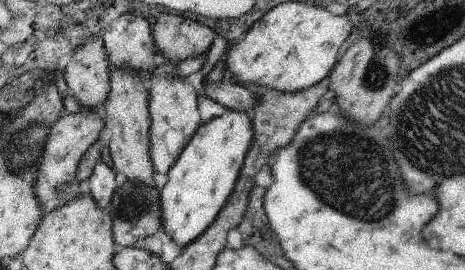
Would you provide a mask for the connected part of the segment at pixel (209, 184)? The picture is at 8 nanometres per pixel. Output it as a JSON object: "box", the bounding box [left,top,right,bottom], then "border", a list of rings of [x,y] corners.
{"box":[160,109,254,249],"border":[[[226,109],[226,113],[220,117],[214,117],[208,123],[200,123],[188,145],[180,151],[176,163],[166,173],[168,181],[160,191],[164,219],[162,229],[182,249],[190,245],[200,233],[204,233],[204,229],[208,229],[216,219],[218,211],[226,205],[244,165],[244,157],[252,145],[252,135],[254,131],[250,113]]]}

